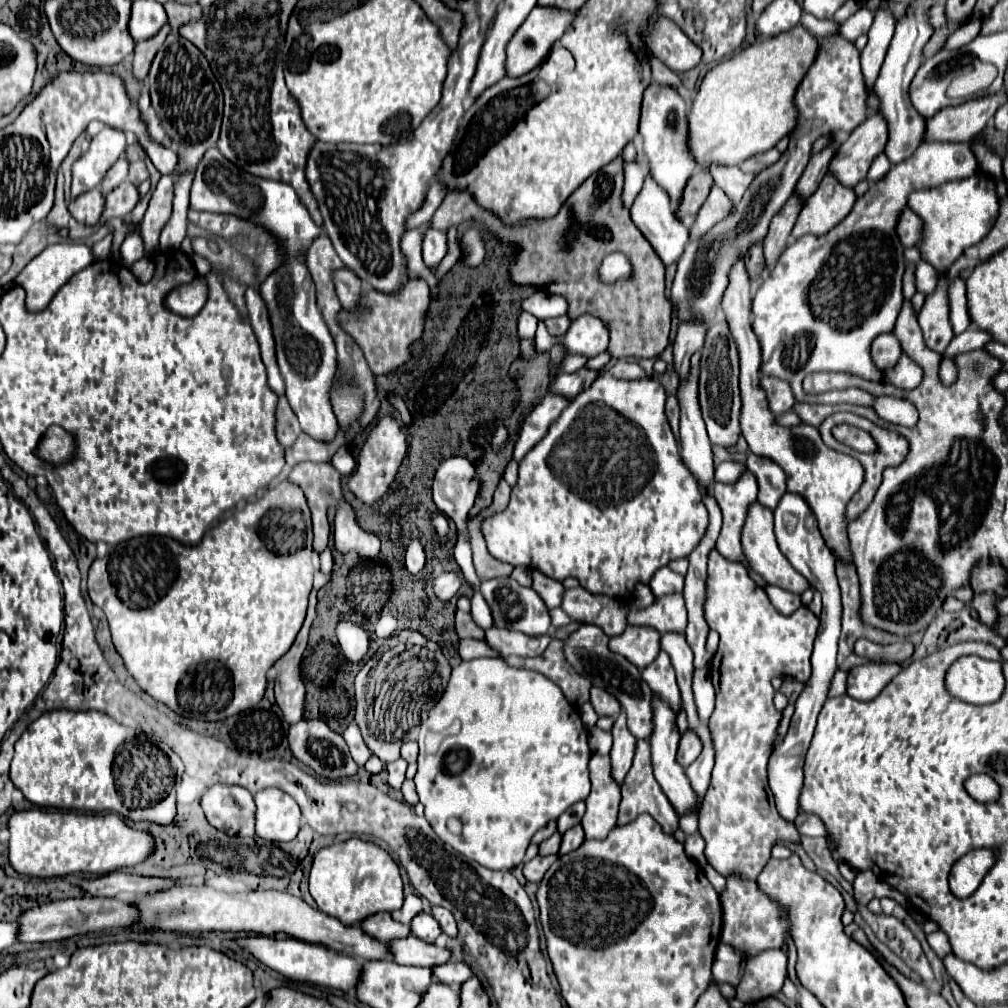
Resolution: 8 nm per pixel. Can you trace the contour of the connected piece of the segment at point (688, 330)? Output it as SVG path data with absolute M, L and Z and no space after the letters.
M681 324L673 342L673 368L679 374L679 380L689 376L689 358L703 346L705 340L703 324Z

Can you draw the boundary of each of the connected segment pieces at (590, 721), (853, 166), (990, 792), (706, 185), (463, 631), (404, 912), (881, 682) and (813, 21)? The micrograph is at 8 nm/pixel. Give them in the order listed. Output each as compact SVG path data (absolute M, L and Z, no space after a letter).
M587 702L587 704L583 704L581 708L579 708L579 712L581 712L581 720L583 720L583 724L587 726L587 728L593 728L595 726L595 722L597 722L597 714L595 714L595 710L593 710L593 706Z
M881 114L869 116L841 144L839 152L831 160L829 172L841 184L855 186L867 176L873 158L877 158L885 150L887 138L889 138L887 120Z
M987 774L969 776L965 780L965 790L977 802L991 802L991 800L997 800L997 796L999 796L999 786L995 786L991 776L987 776Z
M699 168L699 172L695 172L695 176L691 176L691 182L687 182L687 188L683 192L683 204L679 204L677 216L685 216L689 212L697 214L699 208L703 206L703 202L707 200L711 186L713 186L713 178L711 178L709 170Z
M461 610L455 612L455 630L459 638L485 638L483 628L479 628L473 618Z
M409 894L409 896L405 896L403 908L401 908L401 910L395 910L391 916L395 916L395 920L399 920L399 922L403 922L403 924L409 924L421 910L423 910L421 898L415 896L415 894Z
M863 664L849 672L847 694L855 700L869 702L885 688L885 684L901 672L901 664Z
M803 14L801 18L801 24L817 38L823 38L823 36L839 36L839 24L829 18L829 20L817 20L815 16L811 14Z

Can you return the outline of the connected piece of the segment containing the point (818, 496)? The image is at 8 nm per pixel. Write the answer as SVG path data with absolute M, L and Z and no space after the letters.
M743 262L735 264L735 268L731 270L731 286L727 286L721 308L725 312L727 324L733 332L733 338L739 348L739 358L741 358L741 384L739 386L741 386L741 400L743 400L743 438L747 440L749 450L755 456L769 458L783 468L783 472L787 474L787 492L803 496L803 500L809 504L809 508L813 510L819 522L821 536L825 538L833 556L839 558L841 562L853 564L853 554L851 554L849 538L847 538L845 512L847 512L849 500L863 484L863 466L853 456L825 446L815 426L799 424L799 426L787 428L787 426L777 424L775 420L777 416L769 410L765 390L759 384L761 346L751 328L751 292L749 292L749 280L747 280Z

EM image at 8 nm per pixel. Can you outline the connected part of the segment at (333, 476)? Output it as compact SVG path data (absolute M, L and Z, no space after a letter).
M309 464L309 468L297 466L289 480L293 484L299 484L309 500L315 534L313 548L317 554L321 554L327 548L331 534L327 510L329 506L337 504L337 500L341 500L341 474L329 464Z

